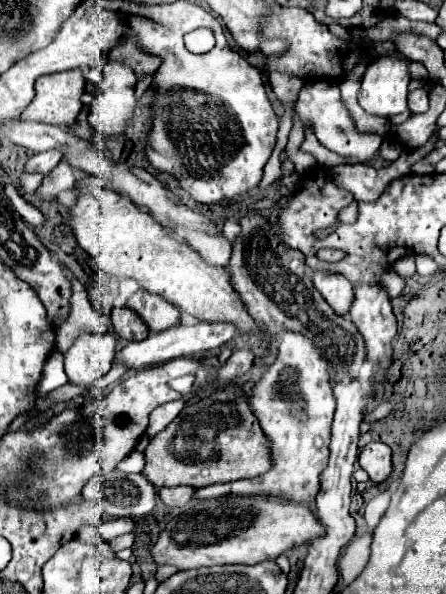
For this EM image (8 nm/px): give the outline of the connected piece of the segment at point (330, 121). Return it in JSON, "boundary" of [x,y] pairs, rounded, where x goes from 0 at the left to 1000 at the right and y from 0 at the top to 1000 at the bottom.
{"boundary":[[[735,135],[686,138],[686,145],[677,148],[677,158],[666,168],[664,189],[673,195],[700,195],[704,226],[717,236],[717,242],[731,246],[735,253],[744,253],[767,264],[785,266],[796,274],[834,276],[839,273],[861,232],[843,229],[843,226],[825,226],[825,229],[803,226],[794,219],[789,199],[785,199],[780,185],[767,178],[767,165],[762,165],[762,152],[758,152],[753,138],[735,138]]]}

